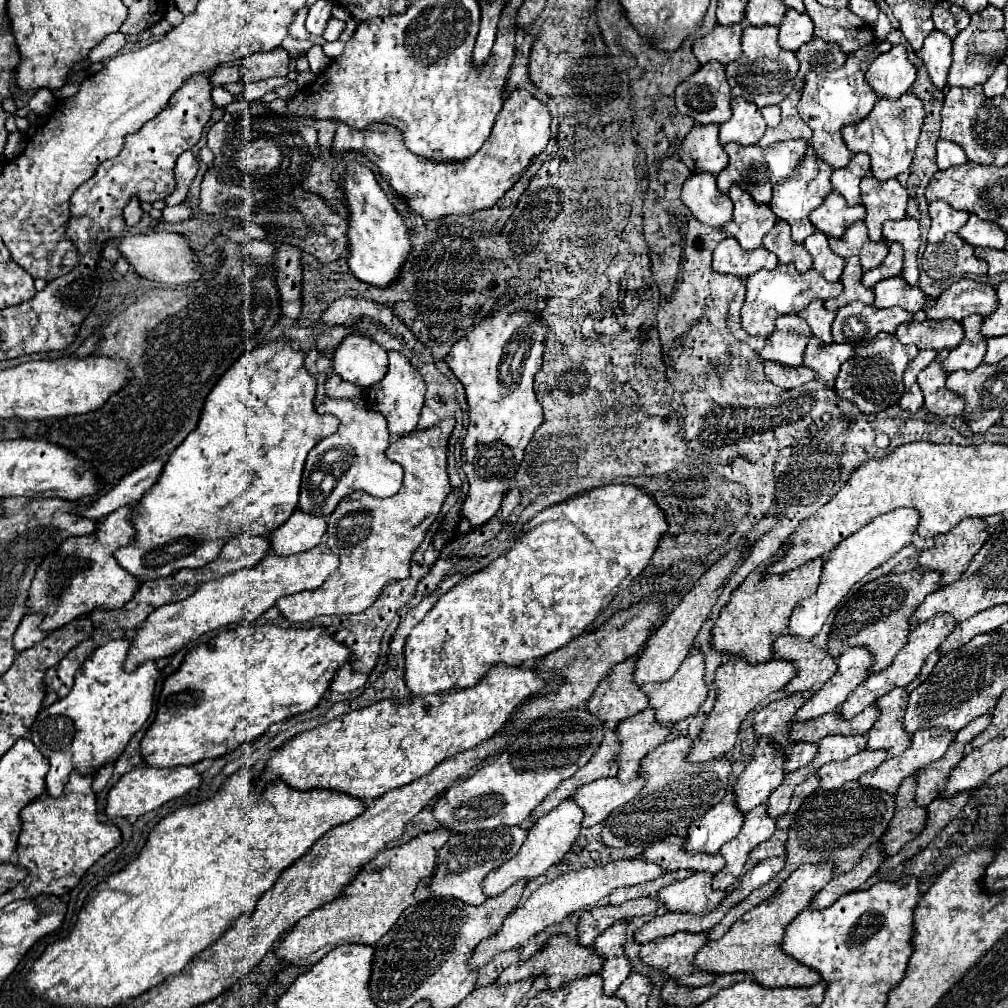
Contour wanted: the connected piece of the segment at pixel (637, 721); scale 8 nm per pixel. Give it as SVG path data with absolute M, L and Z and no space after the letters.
M650 708L616 724L614 732L616 732L616 740L620 742L620 752L616 756L618 780L628 784L632 778L636 778L640 770L640 760L652 748L662 744L670 730L672 726L656 724Z

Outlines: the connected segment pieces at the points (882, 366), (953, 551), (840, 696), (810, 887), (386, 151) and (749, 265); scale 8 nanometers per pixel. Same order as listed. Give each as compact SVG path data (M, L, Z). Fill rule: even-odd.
M878 334L868 346L856 346L854 356L842 364L834 388L838 396L846 402L858 406L862 414L876 414L892 404L898 404L902 396L902 376L908 362L918 356L918 348L912 344L902 344L894 334Z
M966 518L960 526L954 526L948 534L934 538L934 548L920 554L918 566L940 572L940 586L956 582L968 568L972 556L988 540L986 524L980 518Z
M852 648L838 658L836 666L836 674L804 702L792 722L806 722L836 710L840 702L844 702L844 698L870 674L870 654L864 648Z
M808 864L800 866L792 872L792 876L780 884L776 894L750 912L746 912L720 940L708 942L694 958L696 970L710 972L710 974L732 974L732 972L746 972L750 974L760 986L766 988L808 988L820 982L820 976L806 966L792 962L792 958L784 956L780 950L780 942L784 938L784 926L790 924L804 908L812 896L832 878L832 866L828 864Z
M514 90L504 100L490 138L472 158L456 162L422 158L404 146L404 134L396 130L396 126L388 126L384 122L376 122L366 130L354 130L340 122L334 134L332 152L336 156L346 150L366 154L380 168L390 186L412 206L412 210L416 210L422 218L436 220L448 214L472 214L494 206L518 182L530 162L548 146L550 122L552 116L546 104L536 100L528 90Z
M726 238L714 248L712 268L720 274L734 274L734 276L750 276L756 270L774 270L778 266L776 254L768 252L766 248L760 250L740 250L736 238Z

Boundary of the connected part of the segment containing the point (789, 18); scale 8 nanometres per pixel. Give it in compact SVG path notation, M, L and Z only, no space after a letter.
M788 10L784 16L784 22L780 24L778 44L784 50L796 52L804 42L812 40L812 32L814 32L814 24L808 14Z

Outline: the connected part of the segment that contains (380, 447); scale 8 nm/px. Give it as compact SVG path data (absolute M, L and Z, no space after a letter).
M324 398L316 408L324 414L334 414L340 420L338 432L320 440L306 458L302 486L300 486L300 508L308 514L328 516L338 502L352 490L364 490L376 498L388 498L402 486L404 468L386 458L390 444L386 418L380 412L372 412L366 406L358 406L348 398Z

